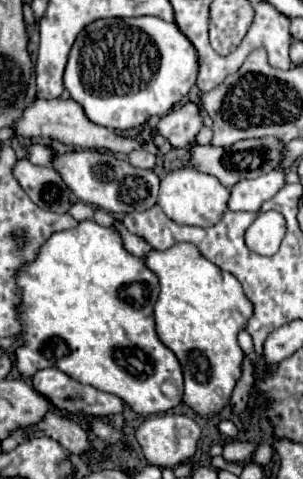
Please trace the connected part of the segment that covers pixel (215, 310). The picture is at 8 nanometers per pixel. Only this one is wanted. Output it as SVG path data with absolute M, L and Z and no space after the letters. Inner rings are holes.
M176 244L166 252L152 250L144 262L160 280L160 296L154 306L156 332L160 340L176 354L184 370L184 404L198 416L218 416L230 402L232 390L242 376L244 352L238 344L238 332L244 330L246 322L252 318L254 304L246 298L242 284L230 272L222 272L218 266L202 258L198 248L192 244Z

